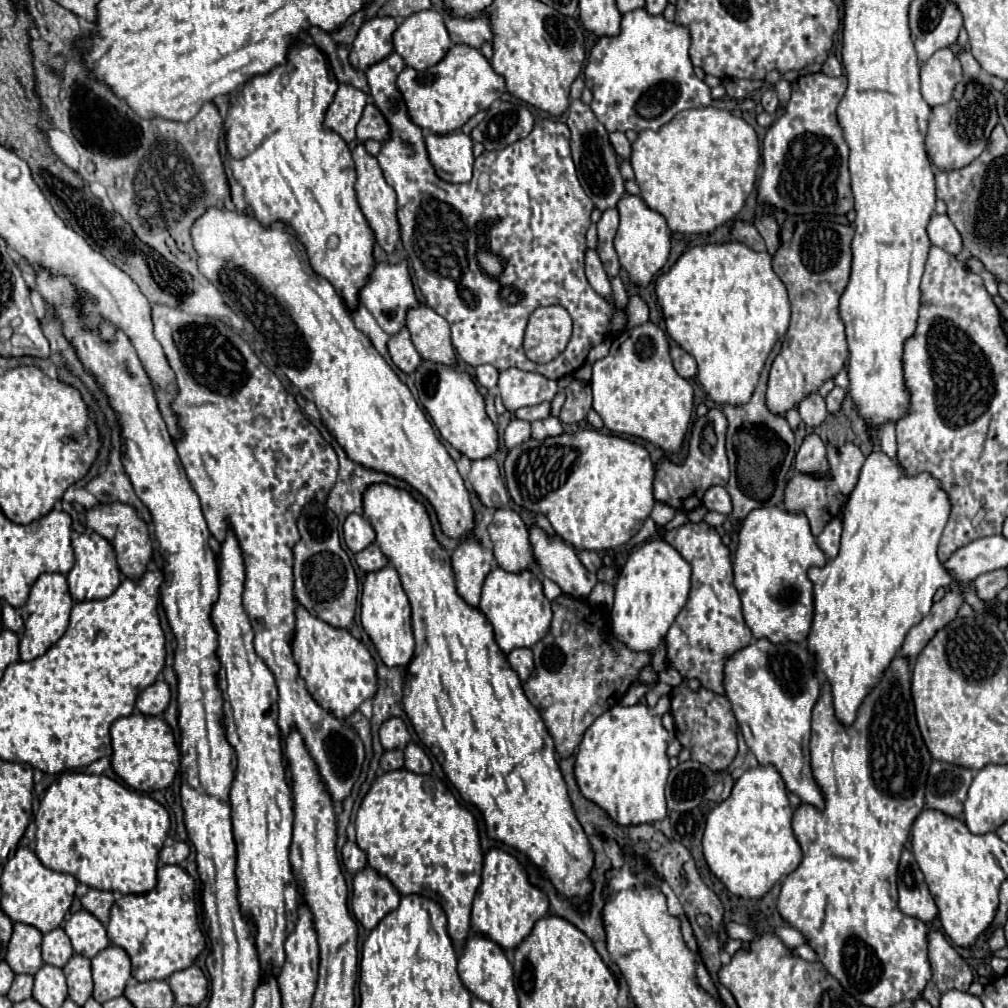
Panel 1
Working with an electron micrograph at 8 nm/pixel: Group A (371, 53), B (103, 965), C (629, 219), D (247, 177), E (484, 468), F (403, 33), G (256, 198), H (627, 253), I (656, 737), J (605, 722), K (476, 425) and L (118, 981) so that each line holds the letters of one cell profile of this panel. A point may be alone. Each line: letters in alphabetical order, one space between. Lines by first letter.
A
B L
C H
D G
E
F
I J
K

